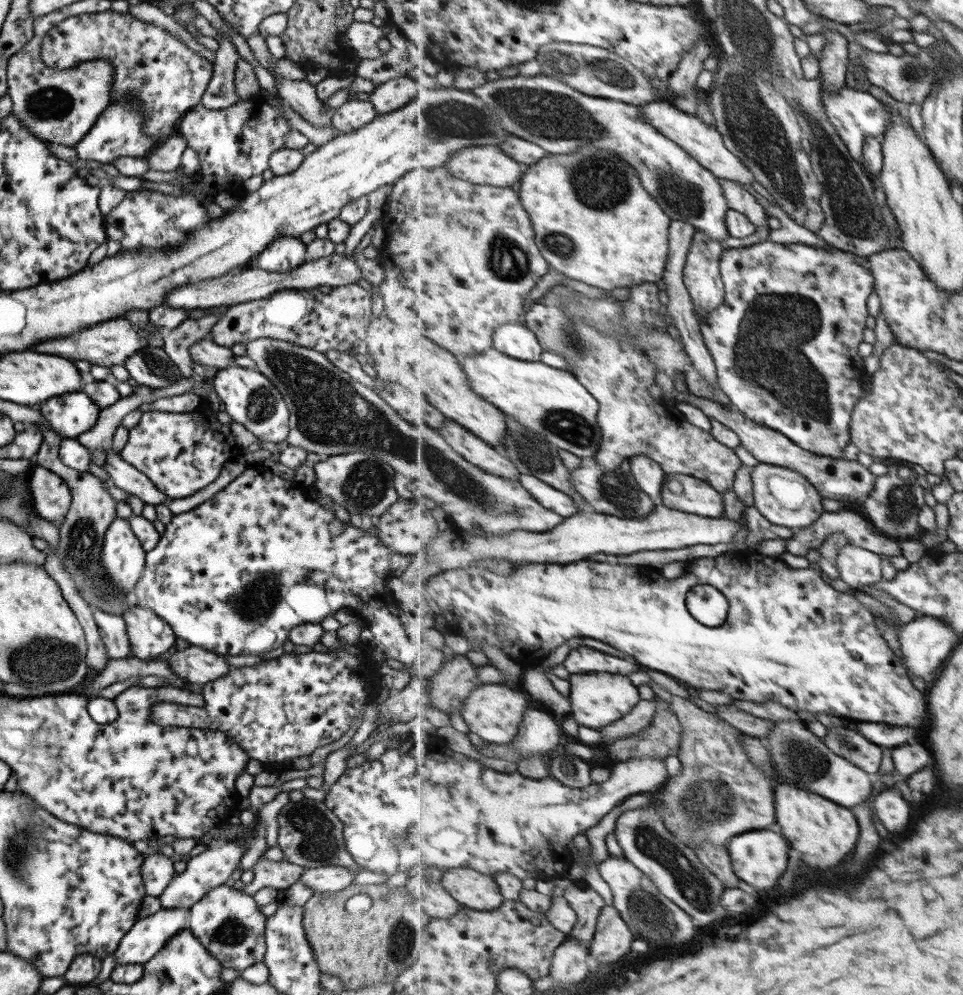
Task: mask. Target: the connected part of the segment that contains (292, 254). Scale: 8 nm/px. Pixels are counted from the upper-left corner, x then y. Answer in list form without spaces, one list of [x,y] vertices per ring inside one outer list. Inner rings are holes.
[[[275,238],[257,255],[257,264],[267,272],[289,272],[305,262],[305,250],[299,238]]]

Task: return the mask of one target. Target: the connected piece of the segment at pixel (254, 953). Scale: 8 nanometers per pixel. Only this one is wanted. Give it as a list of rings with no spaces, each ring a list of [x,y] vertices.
[[[228,883],[220,884],[211,890],[208,890],[189,910],[189,922],[186,926],[191,934],[198,938],[201,946],[207,949],[207,952],[214,956],[222,968],[234,968],[241,972],[244,968],[261,962],[265,952],[264,924],[266,917],[257,909],[258,905],[252,895],[246,895],[241,890],[236,890]]]

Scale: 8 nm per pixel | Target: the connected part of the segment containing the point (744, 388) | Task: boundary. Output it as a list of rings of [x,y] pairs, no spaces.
[[[764,241],[737,250],[727,248],[721,264],[726,300],[719,308],[708,313],[705,319],[700,321],[703,338],[716,363],[720,387],[743,415],[760,425],[787,435],[805,450],[840,459],[845,456],[845,448],[849,446],[849,442],[852,442],[850,422],[852,421],[853,408],[863,396],[865,364],[863,364],[863,356],[859,355],[859,348],[863,344],[865,328],[871,326],[867,300],[873,294],[873,288],[876,286],[873,270],[861,266],[855,260],[855,256],[851,252],[843,252],[843,250],[830,245],[829,250],[823,250],[823,248],[813,248],[807,244],[779,244],[779,242],[771,241]]]

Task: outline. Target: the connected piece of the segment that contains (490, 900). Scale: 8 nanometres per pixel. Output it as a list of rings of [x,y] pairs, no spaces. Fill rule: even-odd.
[[[468,866],[446,870],[438,878],[449,894],[473,910],[493,911],[506,900],[493,876]]]

